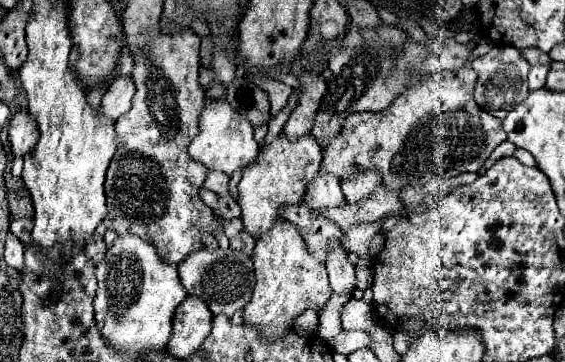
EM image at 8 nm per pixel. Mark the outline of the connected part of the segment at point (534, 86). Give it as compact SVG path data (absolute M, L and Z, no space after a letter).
M531 66L529 70L529 88L531 90L539 90L545 86L545 78L547 78L547 72L549 68L547 66Z

